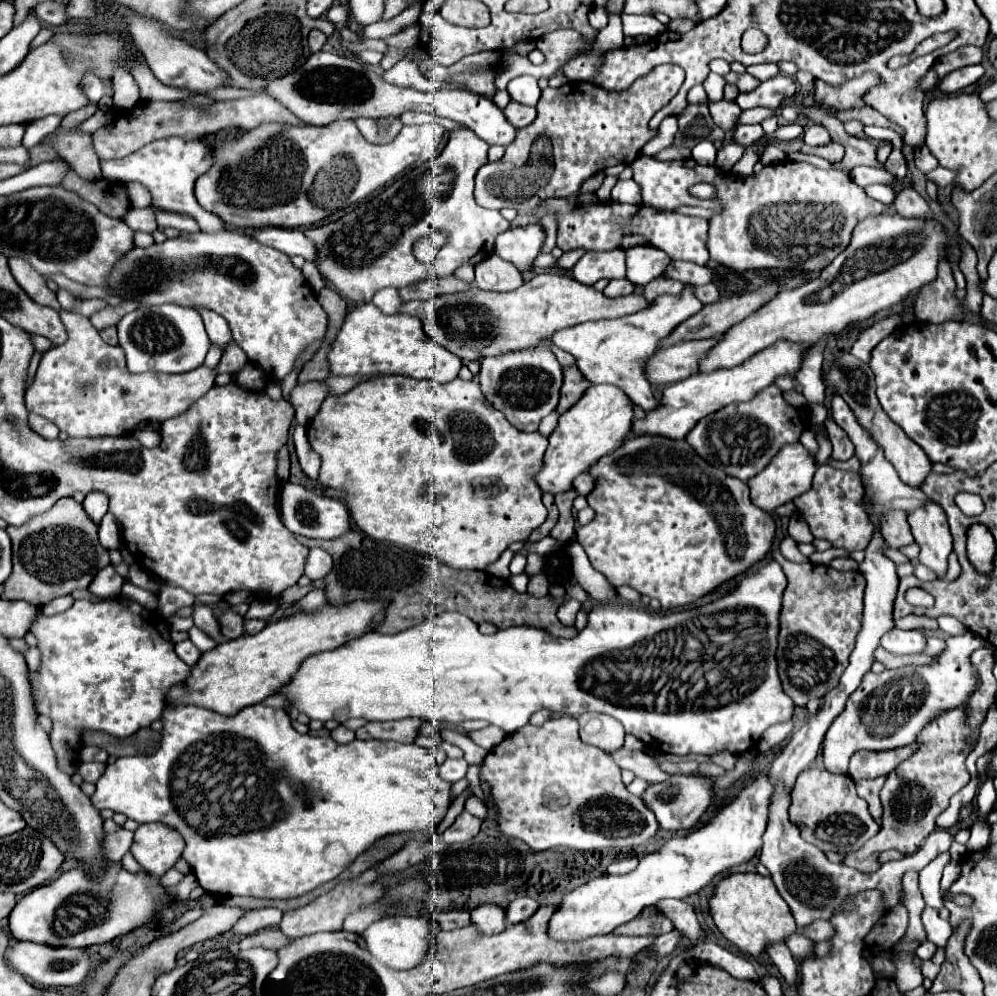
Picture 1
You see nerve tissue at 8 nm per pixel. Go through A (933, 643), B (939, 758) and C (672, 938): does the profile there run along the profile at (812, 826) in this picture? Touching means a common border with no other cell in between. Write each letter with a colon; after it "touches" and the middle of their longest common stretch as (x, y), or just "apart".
A: apart
B: touches (864, 843)
C: apart

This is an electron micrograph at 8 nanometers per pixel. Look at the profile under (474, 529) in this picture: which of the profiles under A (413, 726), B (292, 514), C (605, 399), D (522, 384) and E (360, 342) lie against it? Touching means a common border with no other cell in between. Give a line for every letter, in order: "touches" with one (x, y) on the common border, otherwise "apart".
A: apart
B: touches (348, 510)
C: touches (542, 467)
D: touches (501, 410)
E: touches (416, 378)

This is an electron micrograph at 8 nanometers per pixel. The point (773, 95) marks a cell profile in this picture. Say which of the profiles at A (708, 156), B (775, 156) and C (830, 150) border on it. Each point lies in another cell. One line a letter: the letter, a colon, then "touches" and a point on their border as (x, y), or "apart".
A: apart
B: apart
C: apart

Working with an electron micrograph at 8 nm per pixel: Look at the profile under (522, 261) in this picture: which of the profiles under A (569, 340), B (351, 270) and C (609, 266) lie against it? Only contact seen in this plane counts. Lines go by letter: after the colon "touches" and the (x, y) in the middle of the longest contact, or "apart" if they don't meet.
A: apart
B: touches (497, 237)
C: apart

